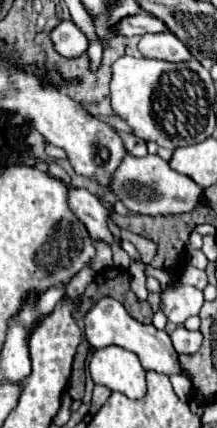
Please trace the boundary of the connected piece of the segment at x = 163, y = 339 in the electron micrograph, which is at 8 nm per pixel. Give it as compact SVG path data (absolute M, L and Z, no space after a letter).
M102 297L86 313L86 317L84 317L84 333L86 333L88 343L94 349L102 349L102 347L108 347L108 345L118 345L118 347L124 347L128 351L134 351L140 357L140 361L142 361L142 365L146 369L152 369L152 371L158 371L158 373L162 371L166 375L170 375L170 373L186 375L186 371L178 363L178 353L174 351L168 333L158 331L154 325L138 323L136 319L132 319L128 315L124 305L120 301L116 301L116 299L112 299L112 297Z

